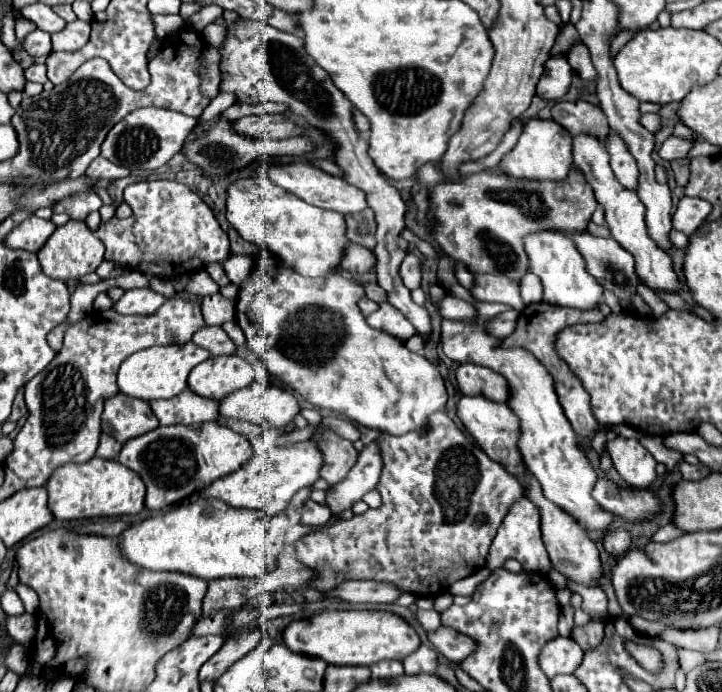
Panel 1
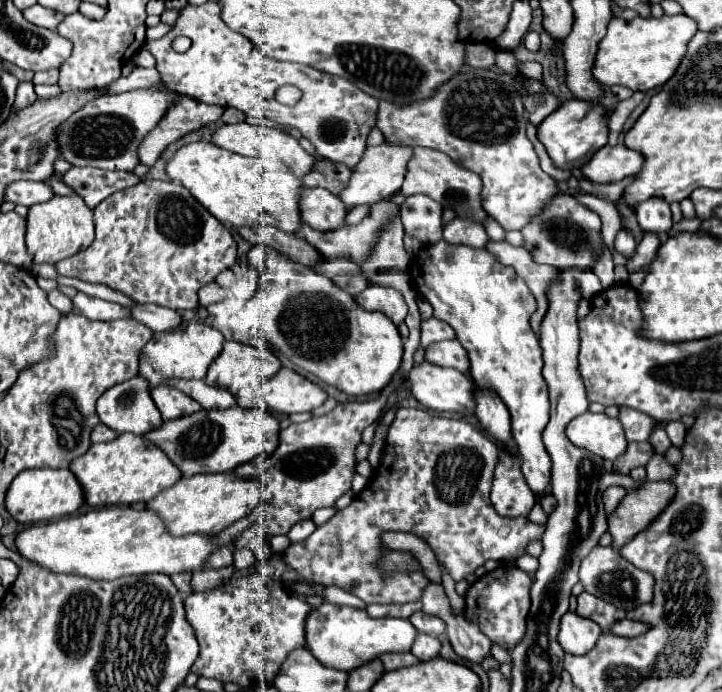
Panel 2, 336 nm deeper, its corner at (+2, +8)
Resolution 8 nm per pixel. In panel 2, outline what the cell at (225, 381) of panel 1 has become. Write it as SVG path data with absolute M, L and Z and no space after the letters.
M225 342L223 344L223 350L221 350L221 354L211 362L211 366L209 366L209 372L207 372L207 376L205 376L205 382L209 382L209 386L221 386L221 388L225 388L225 390L229 390L229 392L233 392L233 396L235 396L235 400L237 397L235 394L242 396L242 408L250 408L252 407L252 386L258 386L258 390L261 387L261 382L263 380L267 380L267 378L271 378L277 370L281 368L281 362L277 360L277 356L269 350L269 348L255 348L255 346L247 346L247 344L239 344L239 342Z

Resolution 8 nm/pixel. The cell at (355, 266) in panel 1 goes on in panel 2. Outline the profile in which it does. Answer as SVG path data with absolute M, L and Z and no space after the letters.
M303 188L301 194L301 218L305 224L313 226L313 230L337 230L345 226L349 210L345 210L345 202L339 196L323 188Z

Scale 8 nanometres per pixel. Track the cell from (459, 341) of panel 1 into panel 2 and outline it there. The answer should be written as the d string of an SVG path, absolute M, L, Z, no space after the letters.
M445 240L423 246L411 260L409 266L411 280L417 292L427 298L433 306L433 316L445 320L457 334L457 340L467 350L471 360L471 378L483 390L495 392L511 414L511 430L521 454L521 470L529 488L539 494L547 490L551 480L551 458L543 446L541 434L549 422L549 398L547 384L543 380L543 350L537 336L529 326L529 318L535 312L535 298L525 286L525 282L515 274L513 268L503 266L487 250L475 250L469 246L451 246Z

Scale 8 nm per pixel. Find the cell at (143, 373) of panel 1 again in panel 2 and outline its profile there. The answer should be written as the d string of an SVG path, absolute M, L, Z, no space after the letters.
M187 322L171 332L155 334L139 354L139 376L143 376L151 388L169 380L199 380L205 378L209 364L217 358L223 346L223 334L211 326L199 322Z

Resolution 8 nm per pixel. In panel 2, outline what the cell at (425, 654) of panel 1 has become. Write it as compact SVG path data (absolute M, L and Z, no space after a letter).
M417 634L411 652L419 658L419 660L431 660L439 654L441 644L435 636L427 636L427 634Z

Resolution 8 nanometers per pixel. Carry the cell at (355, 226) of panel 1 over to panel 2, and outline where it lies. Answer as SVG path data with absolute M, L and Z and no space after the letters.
M317 160L317 164L313 166L313 172L307 174L303 178L303 186L305 188L325 188L331 194L341 194L341 190L345 188L345 180L349 180L351 170L343 164L335 164L331 160Z

